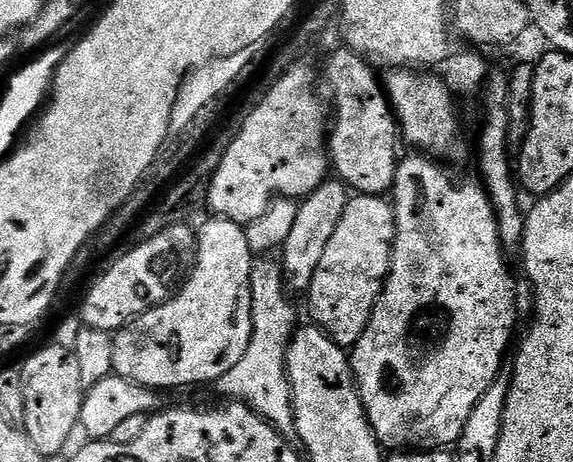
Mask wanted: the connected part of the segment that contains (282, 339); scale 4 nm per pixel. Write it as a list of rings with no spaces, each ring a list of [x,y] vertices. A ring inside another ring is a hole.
[[[260,256],[253,261],[250,272],[250,304],[252,305],[252,335],[250,348],[246,348],[246,356],[220,377],[218,389],[232,400],[244,402],[258,416],[262,416],[279,434],[291,435],[296,428],[296,417],[292,407],[292,385],[288,379],[288,344],[298,329],[296,310],[292,307],[290,291],[284,285],[284,271],[279,261],[268,256]]]

